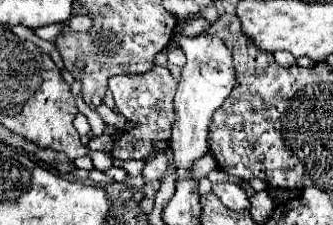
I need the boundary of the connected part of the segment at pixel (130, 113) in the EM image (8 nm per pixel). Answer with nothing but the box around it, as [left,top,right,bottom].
[108,67,176,161]

